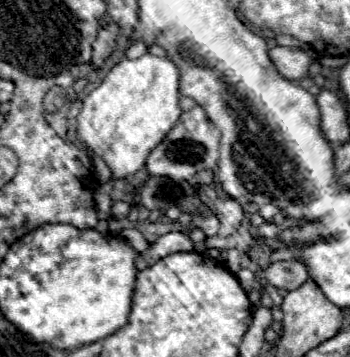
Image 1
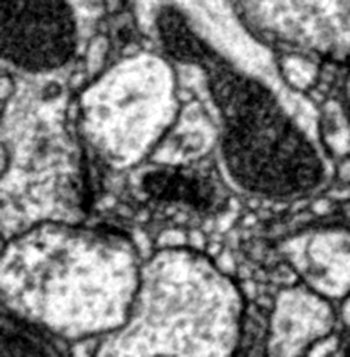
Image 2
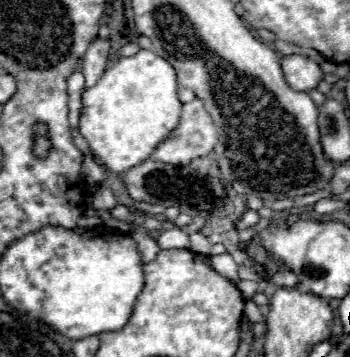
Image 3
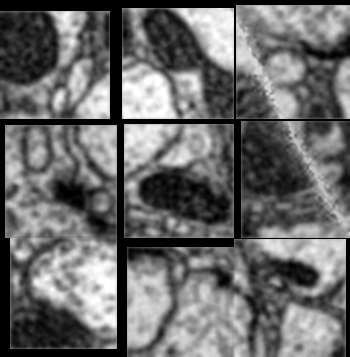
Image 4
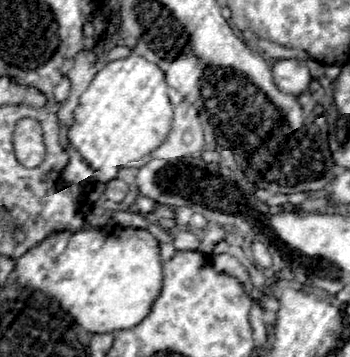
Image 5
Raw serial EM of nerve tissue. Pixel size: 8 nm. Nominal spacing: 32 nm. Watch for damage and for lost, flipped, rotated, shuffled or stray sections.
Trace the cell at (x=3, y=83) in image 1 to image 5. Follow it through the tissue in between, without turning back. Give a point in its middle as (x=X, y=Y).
(x=0, y=92)

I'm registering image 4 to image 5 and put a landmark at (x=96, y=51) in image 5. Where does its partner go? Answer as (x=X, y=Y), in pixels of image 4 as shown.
(x=93, y=61)

